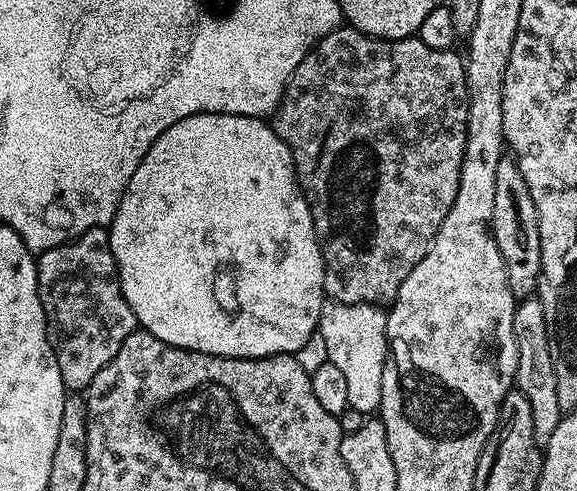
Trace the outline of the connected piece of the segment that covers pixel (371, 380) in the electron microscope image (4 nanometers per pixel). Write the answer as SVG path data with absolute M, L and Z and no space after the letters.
M326 299L321 311L319 340L325 343L328 363L334 364L347 381L347 402L350 408L373 414L381 407L383 370L389 358L387 312L376 304L344 304Z

